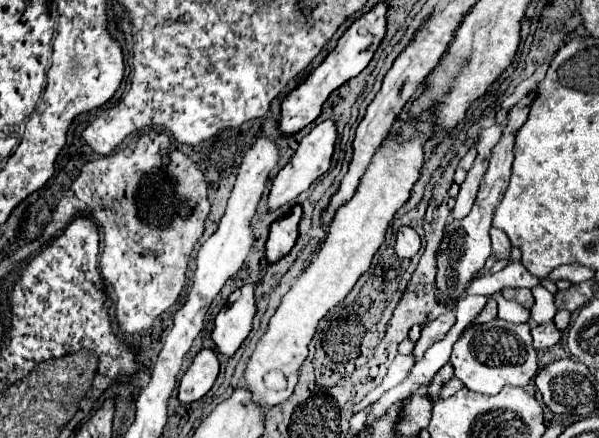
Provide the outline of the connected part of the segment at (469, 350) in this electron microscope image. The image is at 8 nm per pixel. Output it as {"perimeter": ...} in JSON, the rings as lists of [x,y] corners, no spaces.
{"perimeter":[[[494,319],[486,325],[468,327],[460,335],[458,343],[454,343],[450,363],[454,365],[454,375],[464,383],[464,387],[484,395],[496,395],[504,385],[526,387],[538,371],[530,327],[526,323],[510,325],[502,319]]]}

